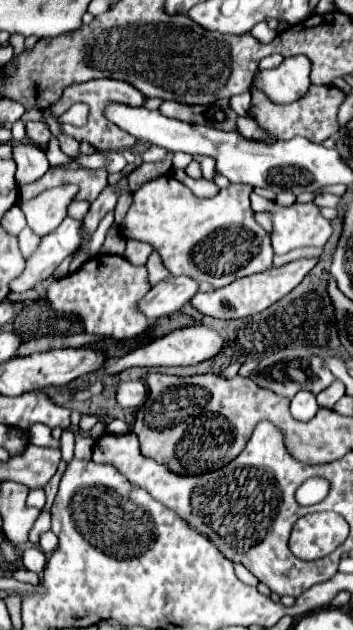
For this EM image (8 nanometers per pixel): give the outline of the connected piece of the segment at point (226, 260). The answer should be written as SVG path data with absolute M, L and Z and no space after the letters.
M165 174L165 176L159 176L147 184L143 184L141 190L137 190L133 194L131 212L125 218L125 222L119 224L119 232L125 238L133 238L133 240L151 244L159 252L165 268L173 276L189 276L197 282L209 282L213 288L221 288L241 276L265 272L273 266L271 238L253 220L253 210L249 206L251 190L253 188L249 188L245 184L229 184L229 188L223 188L215 198L197 198L185 184L181 184L171 174Z

